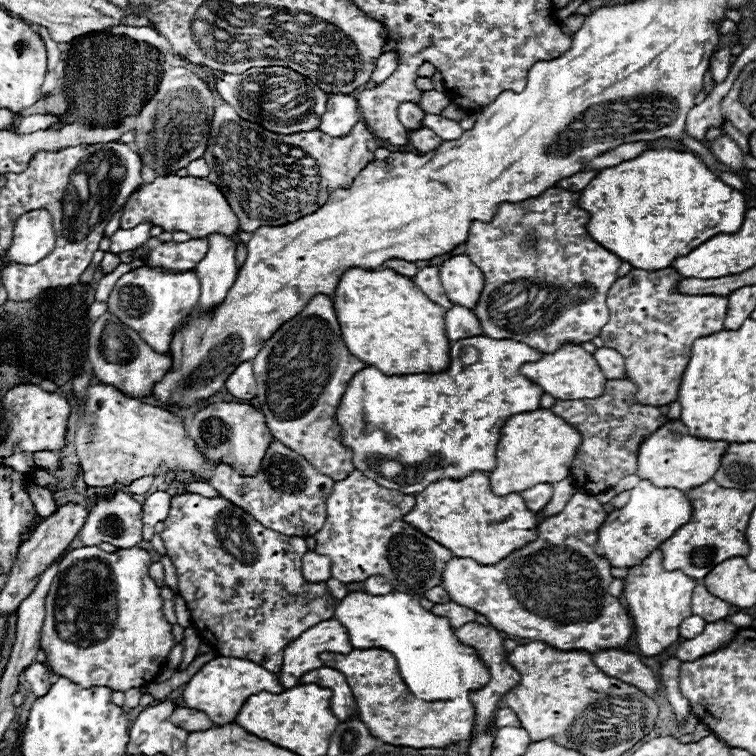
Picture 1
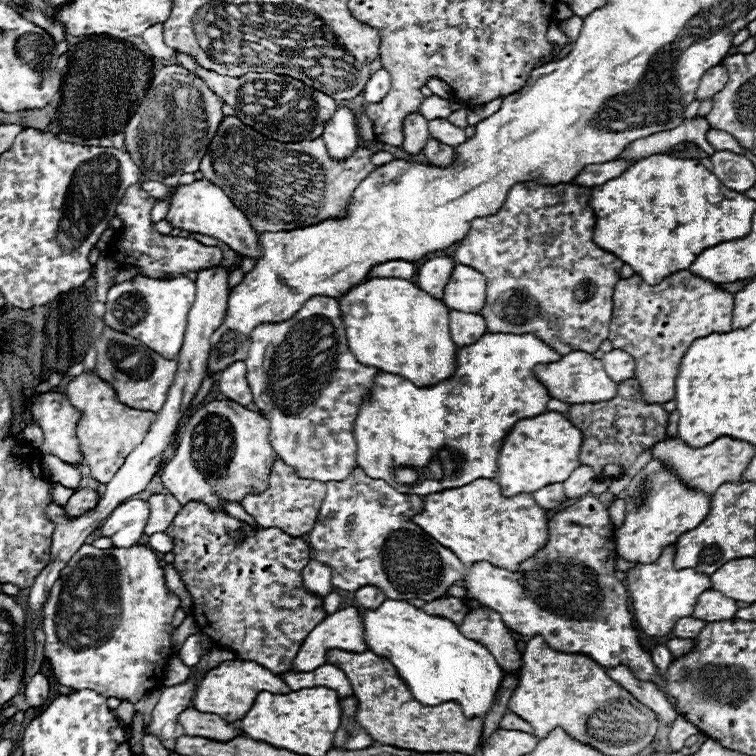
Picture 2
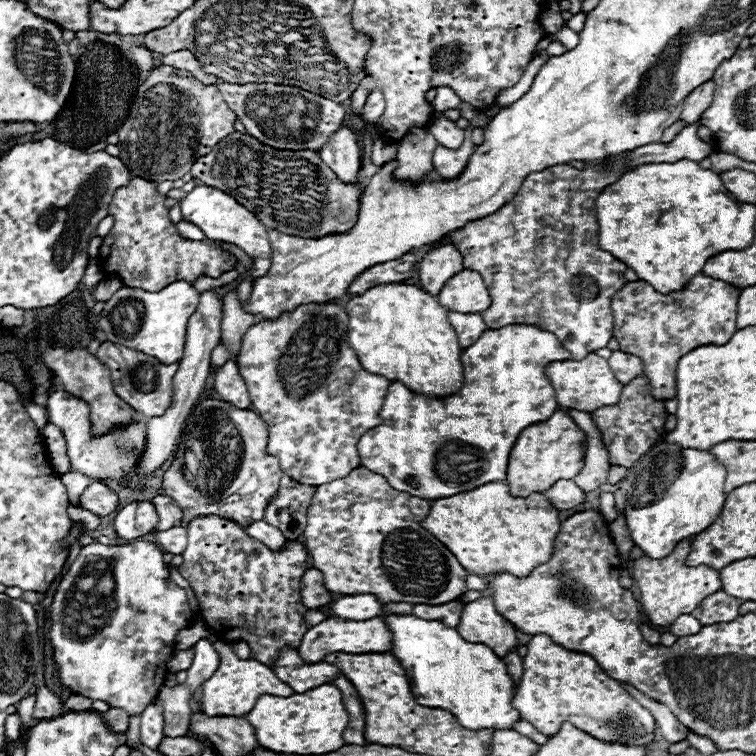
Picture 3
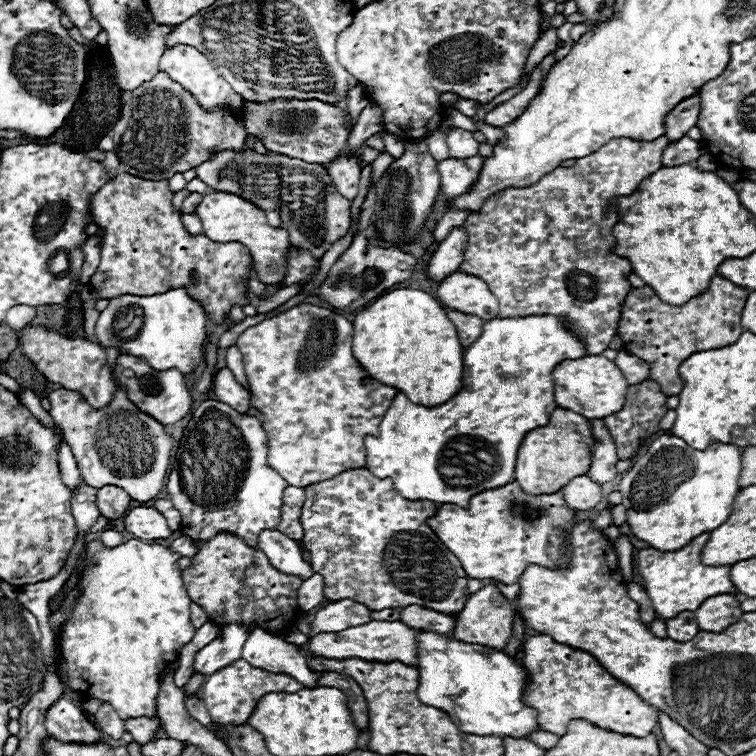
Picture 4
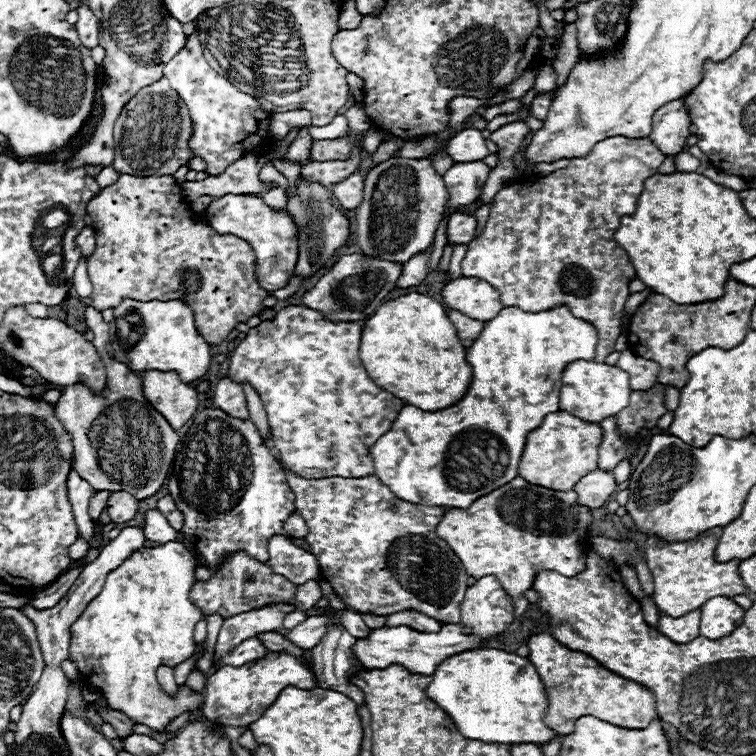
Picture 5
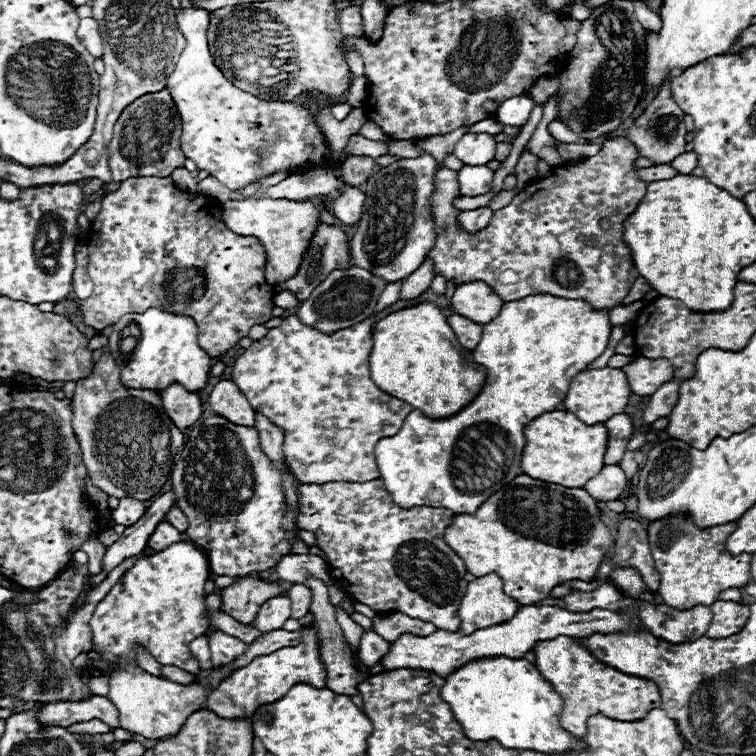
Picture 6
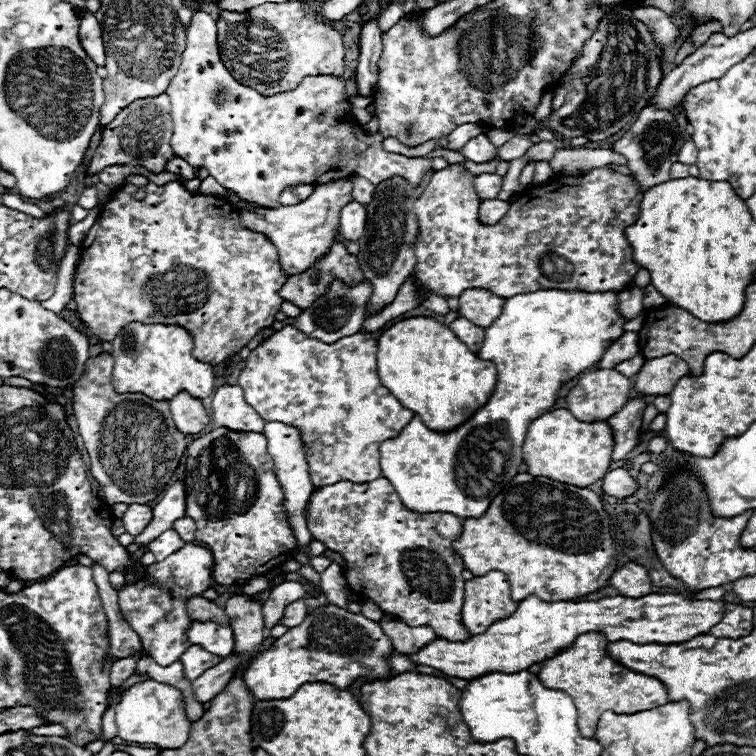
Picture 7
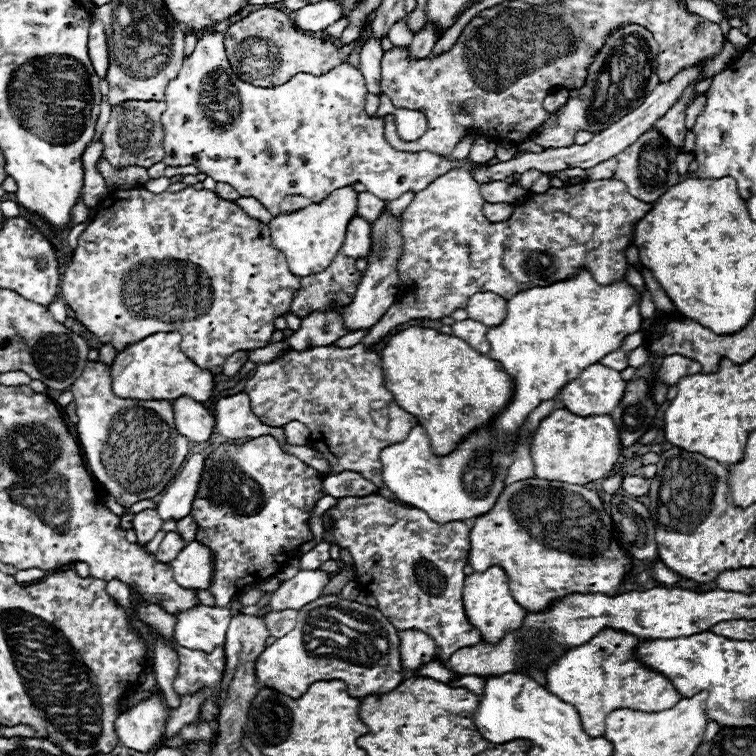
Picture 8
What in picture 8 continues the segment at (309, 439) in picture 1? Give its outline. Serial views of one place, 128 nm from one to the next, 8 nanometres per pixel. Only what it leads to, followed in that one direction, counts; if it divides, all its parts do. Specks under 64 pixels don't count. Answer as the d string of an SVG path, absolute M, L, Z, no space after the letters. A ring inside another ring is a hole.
M356 344L352 348L336 348L336 346L320 346L306 352L294 352L286 350L282 356L270 364L256 364L256 370L252 378L246 382L246 394L250 396L252 412L268 426L284 426L292 420L298 420L308 426L310 430L310 446L318 452L322 452L332 468L336 472L352 470L362 474L366 480L374 482L378 488L384 488L382 476L380 476L380 450L384 446L402 442L408 432L418 424L416 416L402 410L394 396L384 386L384 370L382 370L382 358L376 350L366 352L362 344Z

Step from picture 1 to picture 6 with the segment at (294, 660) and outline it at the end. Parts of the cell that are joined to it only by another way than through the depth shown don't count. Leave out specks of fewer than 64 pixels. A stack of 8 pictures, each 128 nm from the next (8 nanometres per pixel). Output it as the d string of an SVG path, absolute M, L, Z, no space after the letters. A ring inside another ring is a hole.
M520 606L520 610L508 622L480 628L472 634L446 632L446 630L436 630L434 634L424 638L404 634L392 644L390 654L384 656L380 662L388 670L394 670L394 668L430 670L446 678L460 666L478 658L496 658L496 656L506 656L514 660L524 658L526 652L532 652L536 648L536 642L554 640L558 636L590 636L590 634L628 632L628 630L630 630L630 614L620 614L614 610L594 608L590 612L570 612L560 606Z

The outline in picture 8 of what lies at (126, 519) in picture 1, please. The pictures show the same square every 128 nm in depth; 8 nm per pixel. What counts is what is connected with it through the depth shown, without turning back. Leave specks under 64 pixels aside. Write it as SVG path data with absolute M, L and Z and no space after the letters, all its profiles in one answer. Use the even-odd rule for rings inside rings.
M168 532L166 538L162 540L160 548L156 550L156 560L168 564L168 562L172 562L172 560L178 556L178 552L180 552L184 546L186 546L186 540L184 540L178 532Z

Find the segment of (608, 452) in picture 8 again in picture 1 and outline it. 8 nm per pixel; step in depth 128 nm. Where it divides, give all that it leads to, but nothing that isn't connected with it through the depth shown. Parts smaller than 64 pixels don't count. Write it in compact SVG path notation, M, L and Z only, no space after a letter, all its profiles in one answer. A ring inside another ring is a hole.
M540 408L534 412L514 414L502 428L502 436L496 448L496 470L488 476L492 492L506 496L528 490L542 482L554 484L564 480L570 474L570 466L580 444L582 434L552 410Z

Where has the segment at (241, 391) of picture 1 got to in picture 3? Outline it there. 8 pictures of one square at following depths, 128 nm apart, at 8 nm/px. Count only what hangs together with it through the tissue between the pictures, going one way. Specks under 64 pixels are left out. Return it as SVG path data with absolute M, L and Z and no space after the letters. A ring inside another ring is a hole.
M228 360L222 368L216 370L214 376L214 388L216 392L222 396L224 402L234 404L236 408L250 408L250 396L248 396L248 388L238 372L238 366Z

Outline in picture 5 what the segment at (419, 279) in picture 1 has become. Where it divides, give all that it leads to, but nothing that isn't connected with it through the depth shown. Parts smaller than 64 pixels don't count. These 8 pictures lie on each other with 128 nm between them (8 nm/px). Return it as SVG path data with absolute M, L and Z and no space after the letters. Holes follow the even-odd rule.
M454 212L448 220L448 240L452 244L468 244L476 232L476 216Z

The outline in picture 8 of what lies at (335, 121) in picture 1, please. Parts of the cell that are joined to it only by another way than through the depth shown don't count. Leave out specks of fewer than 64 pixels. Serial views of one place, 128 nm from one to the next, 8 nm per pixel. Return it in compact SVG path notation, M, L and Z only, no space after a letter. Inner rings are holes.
M356 216L350 220L348 224L348 230L346 230L346 240L344 240L344 246L340 248L340 254L348 256L348 258L368 258L368 252L370 252L370 244L372 244L372 230L370 230L370 224Z

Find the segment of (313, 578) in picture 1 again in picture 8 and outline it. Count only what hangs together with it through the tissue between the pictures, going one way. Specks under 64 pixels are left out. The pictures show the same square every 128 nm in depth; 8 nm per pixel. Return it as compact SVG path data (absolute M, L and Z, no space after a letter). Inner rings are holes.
M280 610L280 612L270 612L268 616L264 616L264 622L268 626L270 636L280 638L284 634L288 634L294 624L296 624L296 610Z

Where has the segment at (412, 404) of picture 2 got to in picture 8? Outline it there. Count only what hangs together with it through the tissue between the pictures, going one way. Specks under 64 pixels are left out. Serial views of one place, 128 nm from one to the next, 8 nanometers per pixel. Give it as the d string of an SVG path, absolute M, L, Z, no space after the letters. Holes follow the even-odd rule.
M578 268L568 280L518 292L508 300L506 320L490 328L486 336L490 342L488 356L498 360L516 384L516 394L506 410L492 422L492 428L478 430L452 454L440 458L432 454L424 428L416 424L404 442L386 446L380 452L386 488L440 524L490 512L504 490L506 472L514 462L510 440L520 424L538 404L552 400L572 376L578 376L580 368L596 364L606 354L618 350L628 334L640 330L640 324L642 314L636 288L626 280L602 286L586 268Z

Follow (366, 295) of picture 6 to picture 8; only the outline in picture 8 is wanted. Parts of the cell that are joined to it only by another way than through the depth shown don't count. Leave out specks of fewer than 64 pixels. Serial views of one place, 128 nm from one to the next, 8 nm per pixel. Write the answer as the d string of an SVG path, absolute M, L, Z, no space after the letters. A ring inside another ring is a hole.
M330 310L330 312L312 312L312 316L306 316L300 324L300 330L292 334L292 338L288 340L288 344L302 352L308 348L316 348L316 346L330 346L334 344L338 338L342 338L344 332L344 324L340 320L340 312L338 310Z

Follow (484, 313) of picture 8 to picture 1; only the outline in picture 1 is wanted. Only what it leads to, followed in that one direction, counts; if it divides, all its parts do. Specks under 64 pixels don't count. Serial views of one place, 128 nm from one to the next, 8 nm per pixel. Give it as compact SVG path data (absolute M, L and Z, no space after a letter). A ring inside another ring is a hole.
M452 256L440 264L442 288L454 304L464 308L476 308L478 298L484 288L482 272L468 260L468 256Z

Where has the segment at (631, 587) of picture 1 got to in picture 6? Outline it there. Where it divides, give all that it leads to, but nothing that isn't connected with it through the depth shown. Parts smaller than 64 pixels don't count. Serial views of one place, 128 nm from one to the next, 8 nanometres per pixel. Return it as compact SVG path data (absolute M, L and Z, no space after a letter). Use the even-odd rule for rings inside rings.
M686 514L660 518L648 524L648 540L656 570L660 574L660 596L674 608L692 608L696 604L712 604L722 590L742 588L750 582L750 560L752 554L732 556L724 544L734 532L736 522L698 528Z

